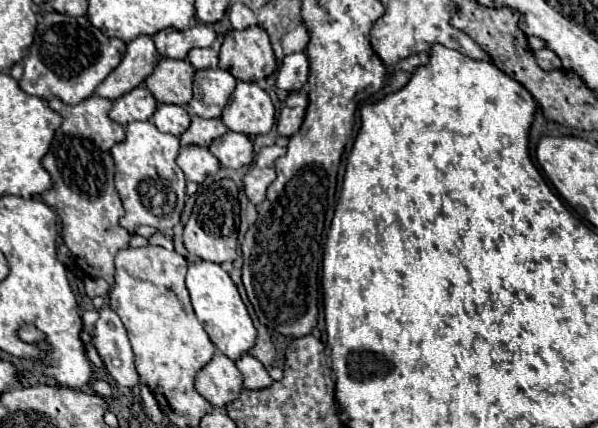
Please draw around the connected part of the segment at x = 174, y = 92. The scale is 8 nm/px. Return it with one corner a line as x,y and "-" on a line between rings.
162,59
144,85
158,103
186,105
192,97
192,75
194,67
188,61

